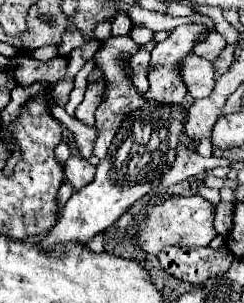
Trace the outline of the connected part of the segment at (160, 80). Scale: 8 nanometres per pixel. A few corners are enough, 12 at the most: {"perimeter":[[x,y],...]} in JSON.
{"perimeter":[[191,23],[167,31],[151,51],[147,99],[181,103],[187,89],[175,65],[211,29]]}

